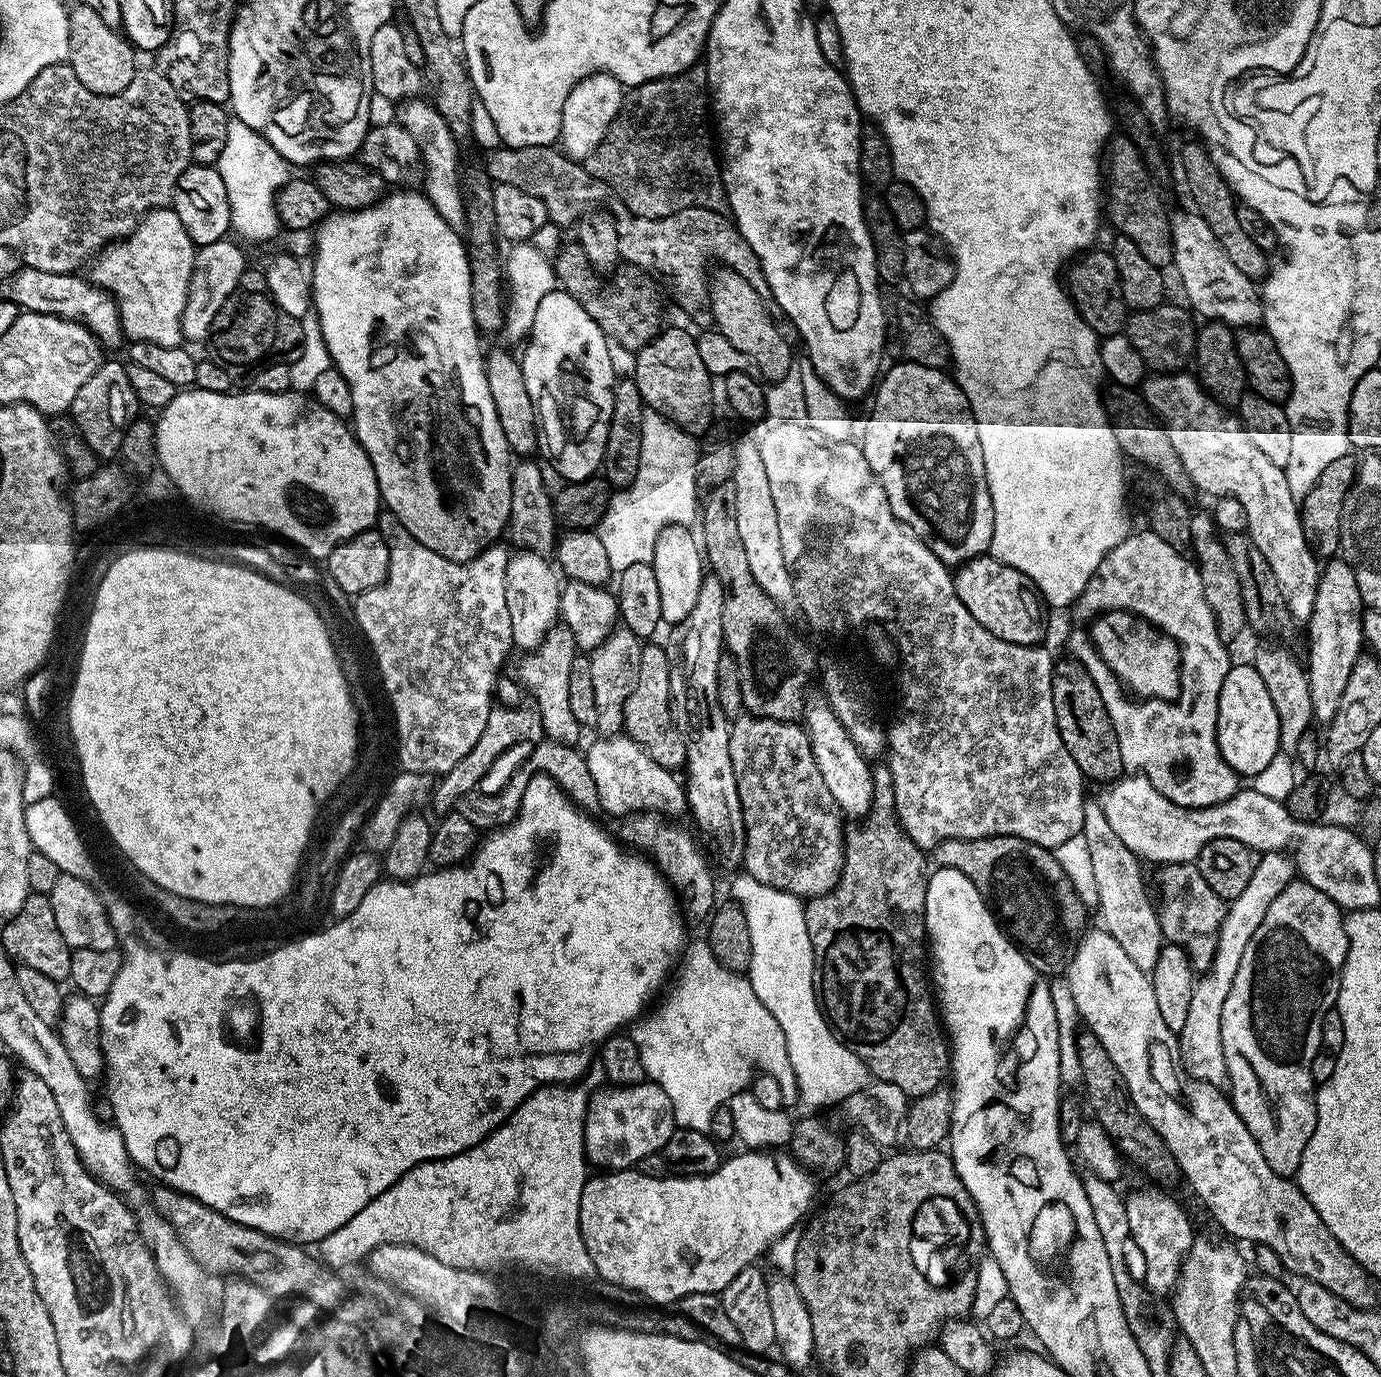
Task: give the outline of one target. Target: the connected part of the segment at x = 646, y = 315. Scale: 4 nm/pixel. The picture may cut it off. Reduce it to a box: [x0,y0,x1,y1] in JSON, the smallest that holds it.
[554,242,665,350]

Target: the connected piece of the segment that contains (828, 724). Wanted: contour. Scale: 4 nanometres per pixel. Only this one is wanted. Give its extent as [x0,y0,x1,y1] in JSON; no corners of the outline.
[806,703,872,818]

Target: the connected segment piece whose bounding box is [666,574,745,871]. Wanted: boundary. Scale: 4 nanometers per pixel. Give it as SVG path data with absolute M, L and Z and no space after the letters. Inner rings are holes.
M715 574L705 575L704 581L702 582L702 590L698 594L698 602L694 602L694 610L690 610L690 614L686 614L686 618L681 622L681 624L671 625L670 631L672 632L668 636L668 641L666 641L666 647L668 650L668 661L670 662L670 694L672 695L672 717L674 722L678 726L678 730L683 736L683 742L686 746L687 758L685 760L685 773L688 772L688 778L684 780L685 785L685 796L688 800L688 808L690 814L692 812L697 824L710 835L711 840L716 846L716 858L719 864L728 869L737 871L744 862L744 852L745 852L745 820L742 818L741 810L741 799L738 798L738 788L734 777L734 768L731 765L730 759L730 746L729 746L729 734L730 720L724 716L721 706L718 702L718 664L721 653L725 651L726 645L724 642L724 627L722 626L722 614L726 610L726 598L728 593L724 587L724 581L720 580Z

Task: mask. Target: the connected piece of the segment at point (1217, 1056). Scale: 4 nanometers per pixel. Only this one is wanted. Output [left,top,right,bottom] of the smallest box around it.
[1178,852,1297,1086]

